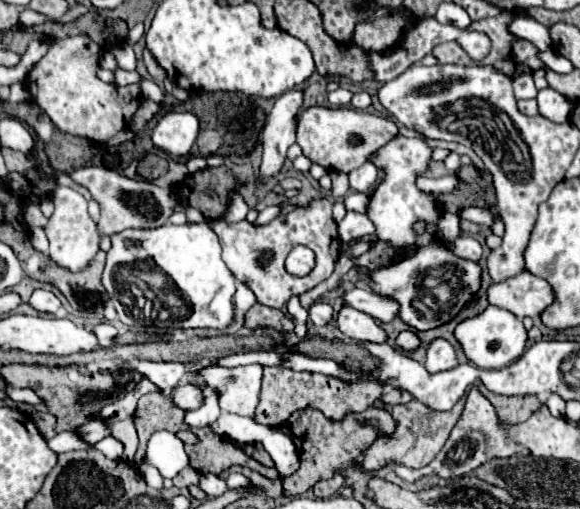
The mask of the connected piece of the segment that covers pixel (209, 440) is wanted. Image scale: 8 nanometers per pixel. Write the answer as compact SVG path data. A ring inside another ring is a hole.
M203 427L203 429L193 429L193 433L199 437L197 449L207 449L211 457L211 461L205 461L205 457L199 457L197 461L197 471L199 473L221 473L227 471L231 465L243 465L249 469L255 469L257 473L265 475L267 479L277 479L279 473L275 467L265 467L259 461L255 461L253 457L245 455L237 445L233 445L227 437L217 435L211 427Z

